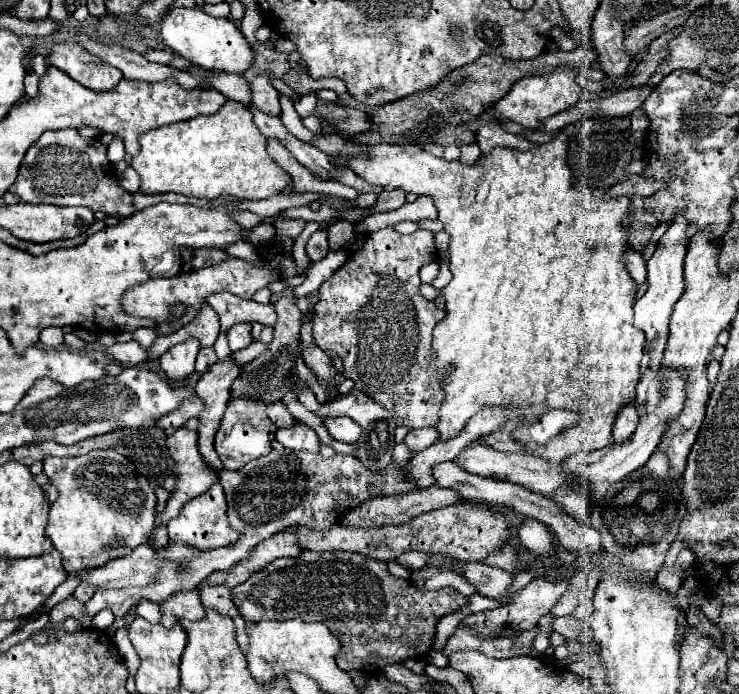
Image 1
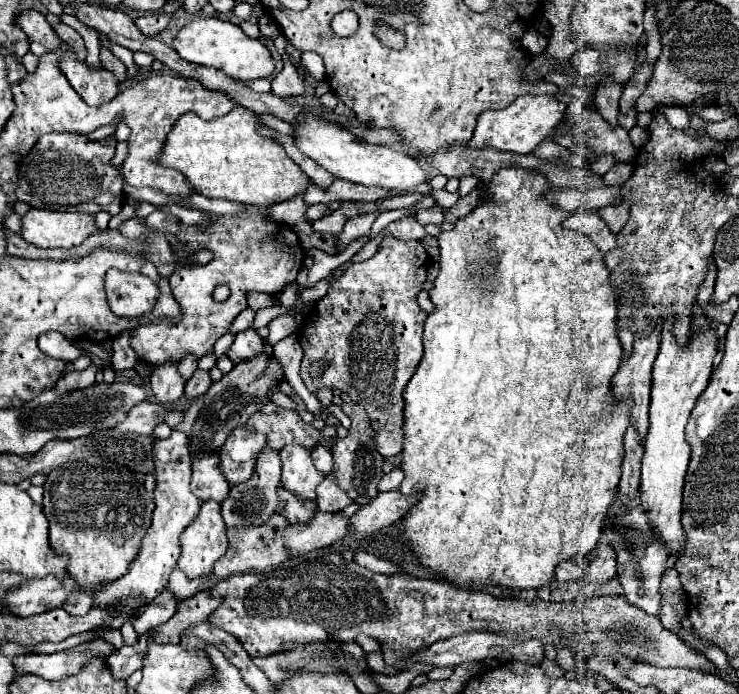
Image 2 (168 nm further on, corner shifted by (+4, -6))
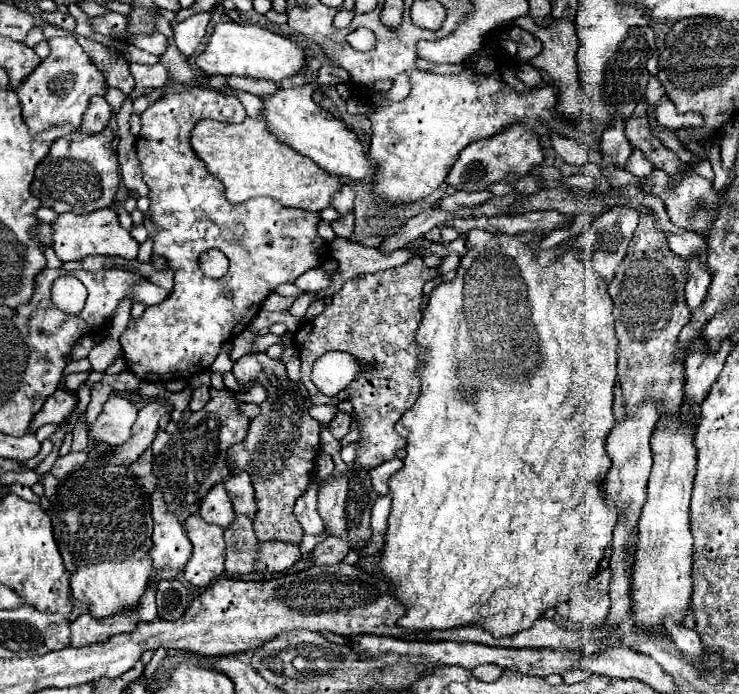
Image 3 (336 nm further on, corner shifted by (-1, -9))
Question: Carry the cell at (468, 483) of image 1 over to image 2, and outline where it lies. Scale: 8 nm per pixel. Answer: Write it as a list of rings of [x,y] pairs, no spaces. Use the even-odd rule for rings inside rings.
[[[600,545],[596,551],[598,557],[588,565],[584,579],[596,583],[608,583],[610,579],[616,577],[616,555],[614,551],[610,551],[608,545]]]

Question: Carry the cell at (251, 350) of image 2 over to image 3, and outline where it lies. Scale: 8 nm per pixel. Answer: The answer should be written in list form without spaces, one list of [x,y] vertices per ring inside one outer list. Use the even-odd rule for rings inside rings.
[[[265,352],[241,356],[233,364],[233,374],[241,384],[251,380],[259,380],[261,386],[269,390],[269,398],[261,404],[261,414],[251,420],[251,428],[247,438],[231,448],[231,470],[245,470],[251,474],[251,482],[255,488],[255,532],[259,540],[287,540],[301,542],[303,530],[299,520],[293,514],[293,504],[313,476],[315,456],[319,454],[319,430],[321,424],[309,416],[309,394],[305,386],[299,382],[291,382],[285,366],[279,360],[269,358]]]

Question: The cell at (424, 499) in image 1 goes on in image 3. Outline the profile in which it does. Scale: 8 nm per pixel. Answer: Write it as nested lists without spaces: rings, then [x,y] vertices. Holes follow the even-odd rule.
[[[261,542],[261,556],[257,570],[259,572],[283,572],[293,566],[293,562],[301,560],[299,544],[291,542]]]

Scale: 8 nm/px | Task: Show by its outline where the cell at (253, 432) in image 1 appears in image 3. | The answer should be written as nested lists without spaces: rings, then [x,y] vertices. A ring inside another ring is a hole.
[[[247,472],[231,474],[225,480],[225,488],[227,488],[229,498],[233,502],[233,510],[237,514],[247,514],[253,518],[255,516],[255,500],[253,500],[251,476],[247,476]]]

